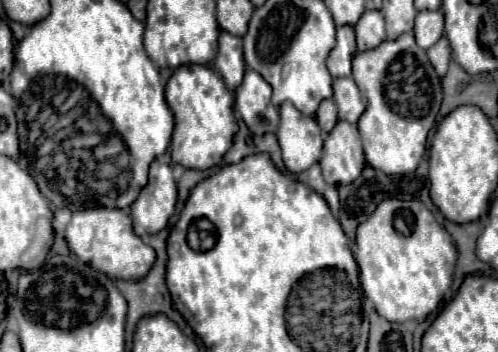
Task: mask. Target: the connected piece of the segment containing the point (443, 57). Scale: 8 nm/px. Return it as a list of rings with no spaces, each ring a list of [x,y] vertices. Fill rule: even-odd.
[[[444,35],[438,39],[438,43],[434,43],[434,45],[428,49],[430,63],[434,65],[434,69],[436,69],[436,73],[438,73],[440,77],[444,77],[444,75],[446,75],[446,71],[448,71],[450,53],[452,53],[452,51],[450,51],[450,43],[446,41],[446,37],[444,37]]]

